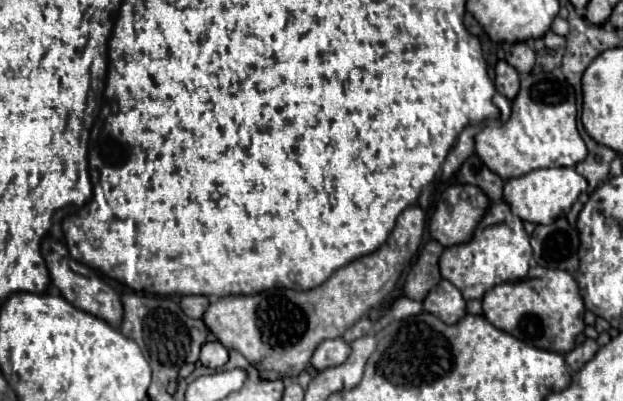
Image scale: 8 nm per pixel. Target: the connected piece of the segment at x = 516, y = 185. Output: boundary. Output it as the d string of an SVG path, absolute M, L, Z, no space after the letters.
M539 168L519 178L509 178L503 188L503 198L519 218L533 224L551 224L569 212L583 190L587 190L587 180L575 168Z

